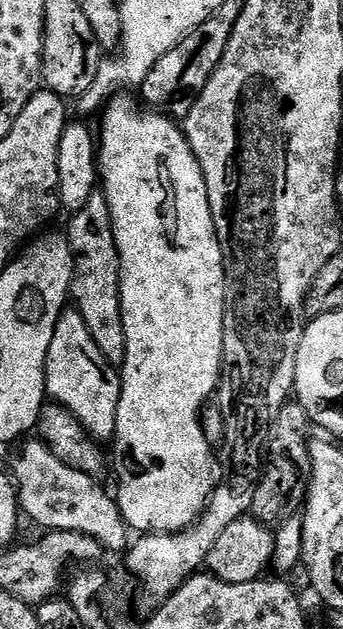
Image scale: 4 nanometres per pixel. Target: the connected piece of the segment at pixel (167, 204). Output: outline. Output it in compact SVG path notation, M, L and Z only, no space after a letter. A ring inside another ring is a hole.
M117 94L103 105L102 117L104 121L100 124L100 132L98 130L98 180L102 185L102 195L106 198L106 202L110 206L110 218L114 226L114 238L118 246L118 254L120 255L120 301L122 302L122 326L126 330L126 358L120 373L120 401L118 402L118 422L116 423L116 435L114 437L114 445L116 444L116 492L114 491L114 499L120 508L120 514L124 517L124 523L129 529L135 530L140 534L155 534L158 532L183 532L191 529L192 525L200 519L200 515L204 509L208 507L208 501L212 499L212 489L214 487L214 479L212 480L212 452L213 445L208 444L206 434L203 433L200 414L205 404L213 399L214 393L217 391L222 369L224 366L224 259L222 258L222 246L216 237L214 230L214 218L210 214L210 198L206 190L206 178L202 174L202 166L198 166L198 158L194 158L194 150L190 146L188 137L184 134L184 129L175 119L169 118L167 115L161 114L156 110L149 110L142 106L141 101L132 94Z

